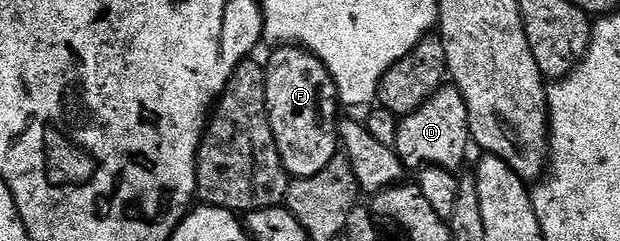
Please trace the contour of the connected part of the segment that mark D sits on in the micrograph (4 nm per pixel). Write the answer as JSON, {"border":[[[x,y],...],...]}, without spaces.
{"border":[[[444,85],[436,94],[428,97],[420,109],[401,116],[394,150],[411,172],[417,173],[424,167],[443,167],[446,171],[457,172],[470,147],[472,140],[468,125],[468,105],[464,105],[464,97],[456,88]]]}

